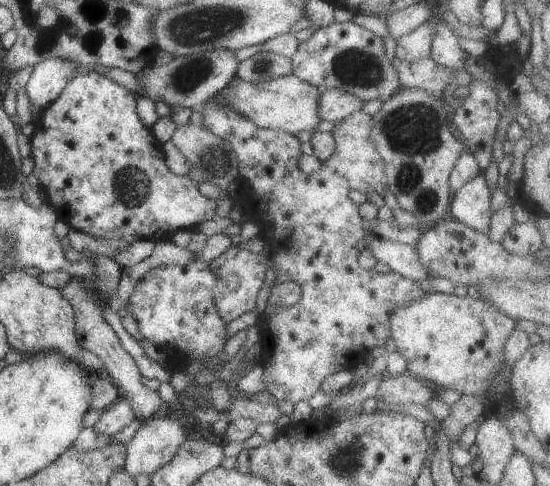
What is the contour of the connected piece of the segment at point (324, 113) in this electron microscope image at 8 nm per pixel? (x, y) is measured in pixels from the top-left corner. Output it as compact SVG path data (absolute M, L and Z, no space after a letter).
M334 88L323 90L319 100L318 112L322 121L340 122L356 111L362 111L365 101L350 92Z

